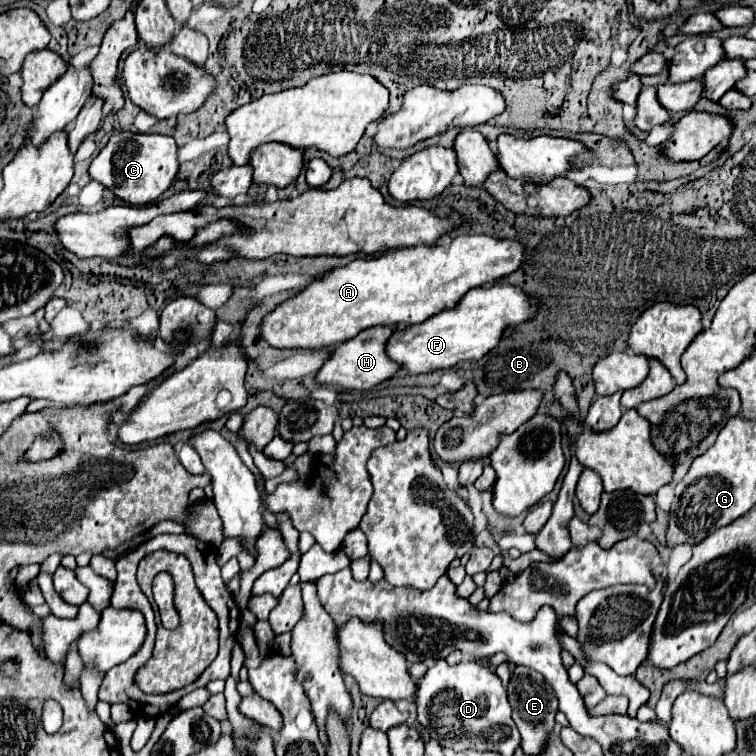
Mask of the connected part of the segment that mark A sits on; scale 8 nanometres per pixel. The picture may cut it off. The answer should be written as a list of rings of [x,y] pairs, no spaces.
[[[459,235],[449,245],[415,245],[387,251],[375,259],[355,259],[347,267],[323,273],[321,279],[313,281],[297,297],[281,303],[263,319],[261,335],[269,345],[281,349],[319,349],[349,341],[375,325],[417,325],[441,311],[455,309],[469,289],[483,287],[517,271],[523,265],[523,253],[525,245],[519,241],[489,235]]]

